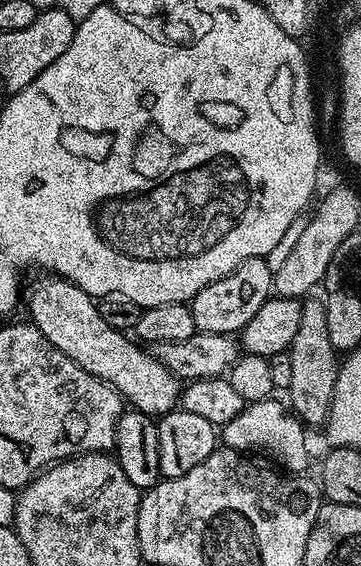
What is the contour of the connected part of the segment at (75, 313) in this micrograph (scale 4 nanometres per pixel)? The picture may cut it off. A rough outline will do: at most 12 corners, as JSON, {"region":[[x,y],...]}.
{"region":[[43,273],[30,322],[136,411],[180,406],[179,378],[106,323],[92,295]]}

